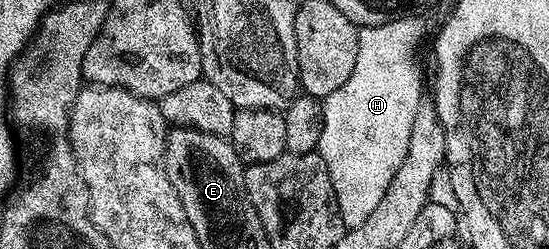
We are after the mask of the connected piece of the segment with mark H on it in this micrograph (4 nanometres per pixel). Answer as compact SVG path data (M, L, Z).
M423 16L403 17L381 25L366 25L358 35L358 59L354 59L354 71L350 79L338 91L323 98L325 121L318 152L330 171L332 186L338 199L338 211L348 229L357 229L374 212L374 207L382 203L386 187L402 167L410 147L410 131L414 128L414 115L418 115L420 98L420 77L414 59L416 47L424 37Z

